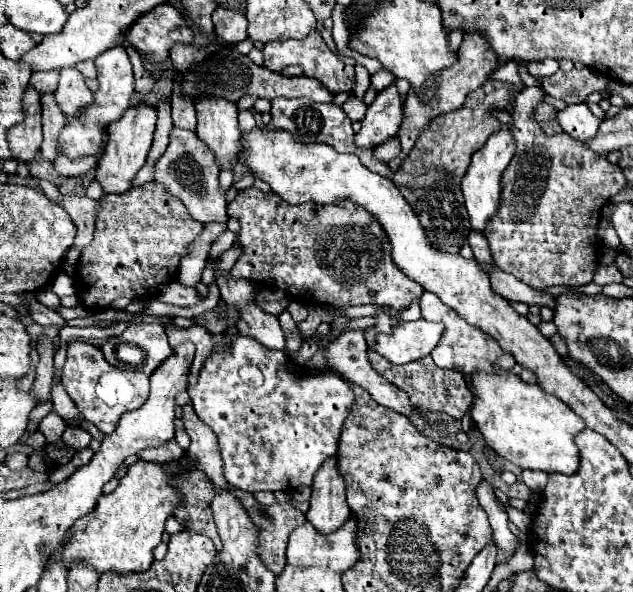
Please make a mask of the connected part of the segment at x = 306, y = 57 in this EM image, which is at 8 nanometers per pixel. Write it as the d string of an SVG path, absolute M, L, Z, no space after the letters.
M312 31L304 39L274 39L274 41L268 41L262 53L264 53L264 67L268 67L272 71L282 71L288 65L300 65L304 69L306 77L318 79L332 95L342 93L342 91L352 91L352 87L354 87L354 67L346 65L336 53L332 53L318 31Z

